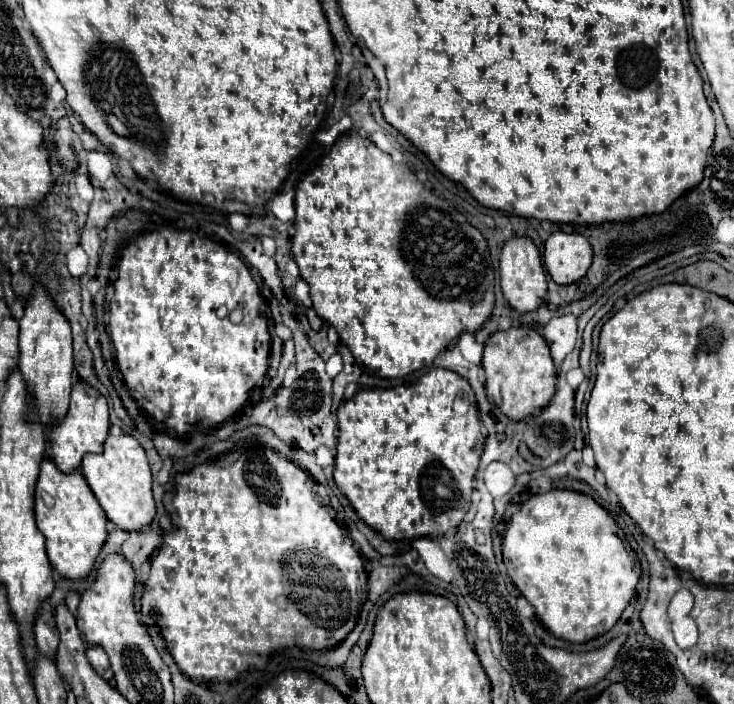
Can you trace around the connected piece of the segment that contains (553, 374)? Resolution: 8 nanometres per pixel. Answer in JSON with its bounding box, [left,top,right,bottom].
[481,327,557,421]

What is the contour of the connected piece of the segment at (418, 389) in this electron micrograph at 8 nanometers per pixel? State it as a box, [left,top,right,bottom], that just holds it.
[335,368,485,539]

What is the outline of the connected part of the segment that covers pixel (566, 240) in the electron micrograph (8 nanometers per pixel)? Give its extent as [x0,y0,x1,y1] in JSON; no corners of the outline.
[543,231,591,285]

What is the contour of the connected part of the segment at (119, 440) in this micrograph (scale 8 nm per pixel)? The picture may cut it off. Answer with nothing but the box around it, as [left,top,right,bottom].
[81,433,155,529]

